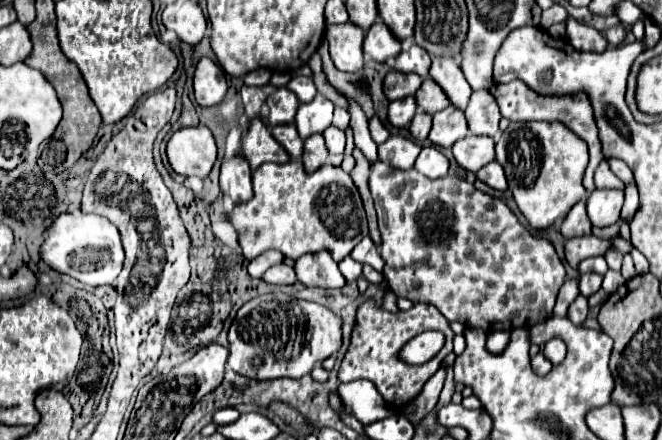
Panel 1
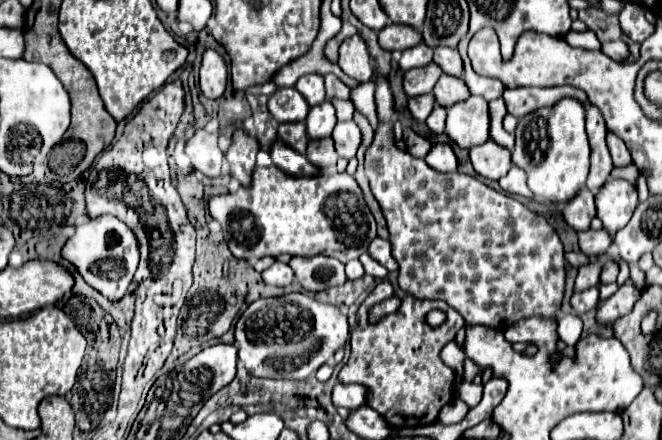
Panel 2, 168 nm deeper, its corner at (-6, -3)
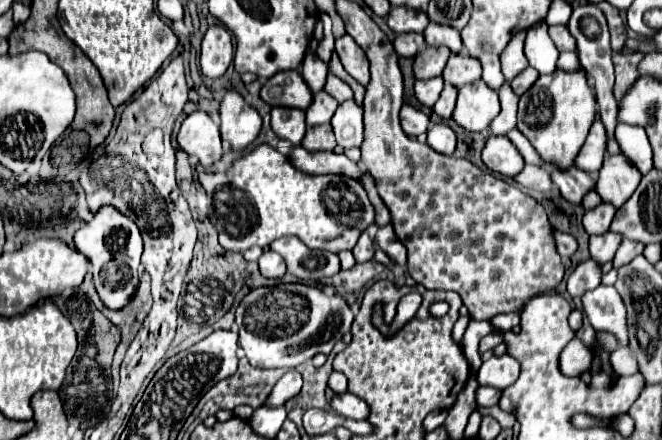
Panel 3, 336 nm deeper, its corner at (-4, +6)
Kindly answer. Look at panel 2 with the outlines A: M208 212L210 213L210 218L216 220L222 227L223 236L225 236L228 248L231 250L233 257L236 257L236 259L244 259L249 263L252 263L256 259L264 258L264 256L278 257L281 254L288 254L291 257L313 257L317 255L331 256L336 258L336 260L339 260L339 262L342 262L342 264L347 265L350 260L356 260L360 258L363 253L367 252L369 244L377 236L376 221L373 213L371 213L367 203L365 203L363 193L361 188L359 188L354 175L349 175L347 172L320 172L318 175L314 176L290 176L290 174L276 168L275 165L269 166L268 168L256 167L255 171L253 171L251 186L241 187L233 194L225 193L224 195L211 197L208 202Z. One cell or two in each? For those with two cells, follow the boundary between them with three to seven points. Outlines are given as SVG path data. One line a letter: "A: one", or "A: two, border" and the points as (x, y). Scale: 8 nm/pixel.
A: one

